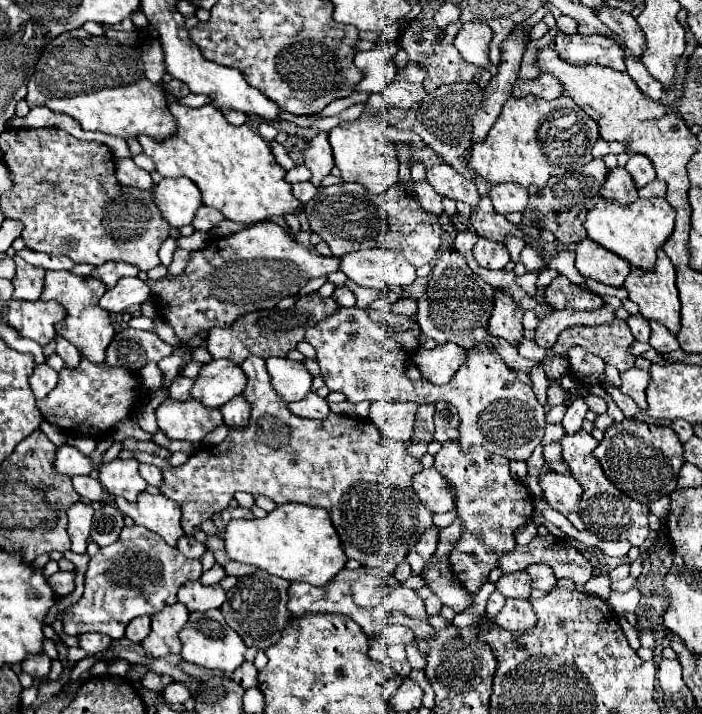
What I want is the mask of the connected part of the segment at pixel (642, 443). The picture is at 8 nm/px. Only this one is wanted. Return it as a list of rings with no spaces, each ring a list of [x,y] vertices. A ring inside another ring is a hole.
[[[624,418],[622,422],[614,422],[604,432],[604,438],[594,448],[594,458],[598,458],[606,478],[620,492],[624,492],[632,500],[646,504],[676,490],[678,472],[684,464],[682,444],[672,428],[628,418]]]

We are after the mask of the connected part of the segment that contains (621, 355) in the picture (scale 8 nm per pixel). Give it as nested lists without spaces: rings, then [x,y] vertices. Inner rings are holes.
[[[614,318],[610,324],[602,324],[602,326],[596,326],[596,328],[582,328],[580,326],[580,328],[564,330],[564,332],[558,334],[558,340],[556,340],[556,344],[550,350],[552,350],[554,356],[568,360],[568,350],[572,346],[582,346],[582,348],[586,348],[586,352],[602,358],[606,364],[614,364],[618,370],[628,370],[628,368],[634,366],[634,360],[636,360],[630,354],[632,342],[634,342],[634,336],[632,336],[628,324],[624,320],[620,320],[620,318]]]

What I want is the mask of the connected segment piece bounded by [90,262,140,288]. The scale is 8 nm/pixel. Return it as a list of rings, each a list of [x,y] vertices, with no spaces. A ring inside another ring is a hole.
[[[104,262],[92,270],[90,276],[104,282],[106,288],[112,288],[120,278],[138,276],[138,268],[128,262]]]

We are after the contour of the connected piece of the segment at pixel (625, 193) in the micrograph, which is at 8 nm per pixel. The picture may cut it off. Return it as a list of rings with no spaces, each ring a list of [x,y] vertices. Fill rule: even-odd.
[[[614,168],[614,170],[610,170],[608,180],[606,180],[604,188],[600,190],[598,198],[594,198],[594,202],[614,200],[616,204],[626,206],[626,204],[634,202],[636,198],[638,198],[638,194],[636,194],[636,186],[634,186],[630,174],[624,168]]]

